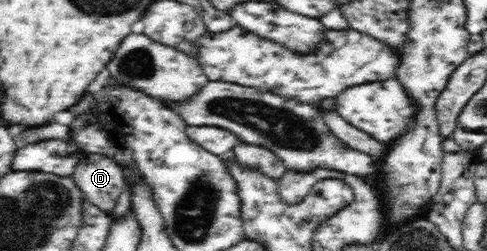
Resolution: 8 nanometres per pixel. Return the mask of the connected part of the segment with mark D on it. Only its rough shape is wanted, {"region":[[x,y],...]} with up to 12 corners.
{"region":[[83,152],[71,178],[110,214],[127,186],[112,158]]}

